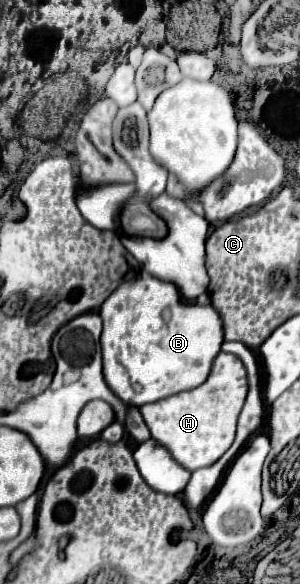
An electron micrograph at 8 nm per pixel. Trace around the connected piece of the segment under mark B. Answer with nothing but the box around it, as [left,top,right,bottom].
[99,273,223,405]

